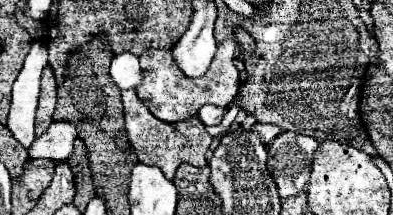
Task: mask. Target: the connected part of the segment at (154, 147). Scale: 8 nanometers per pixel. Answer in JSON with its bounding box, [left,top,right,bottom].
[123,89,211,179]

